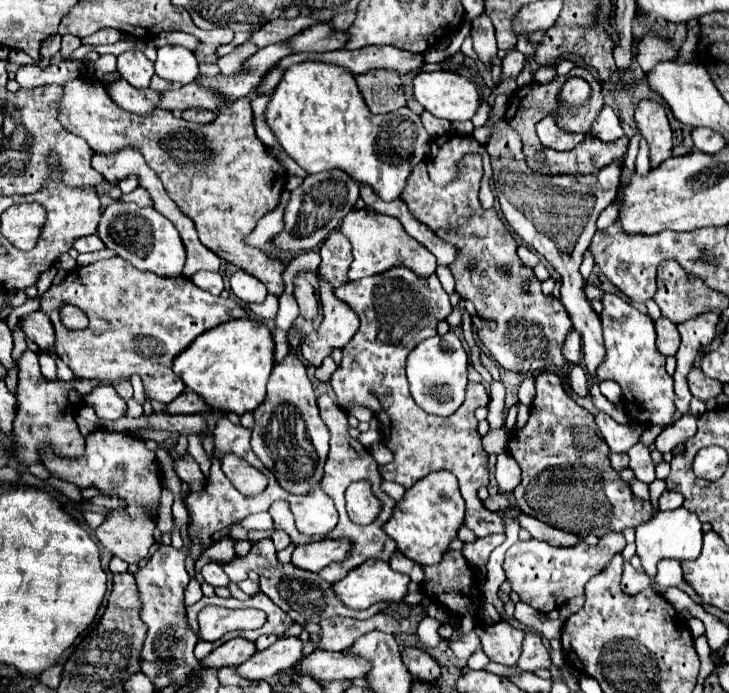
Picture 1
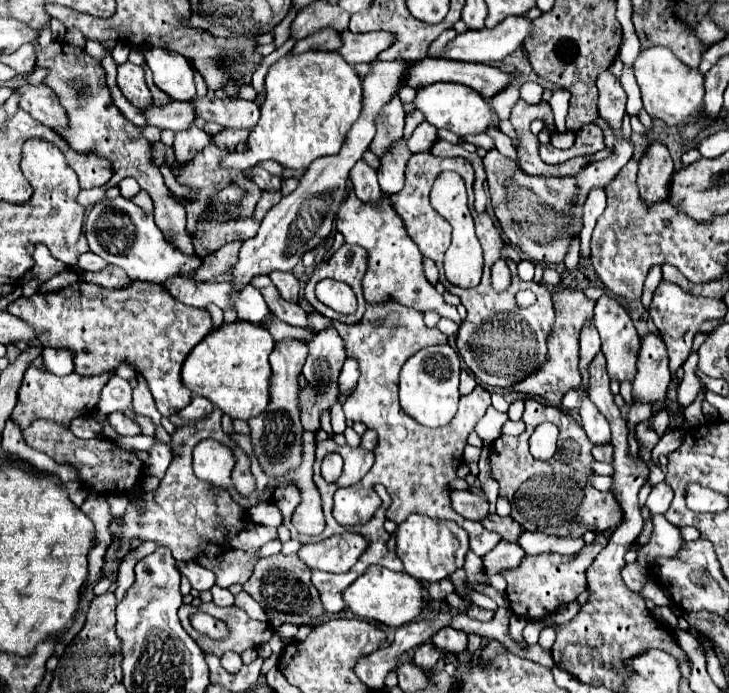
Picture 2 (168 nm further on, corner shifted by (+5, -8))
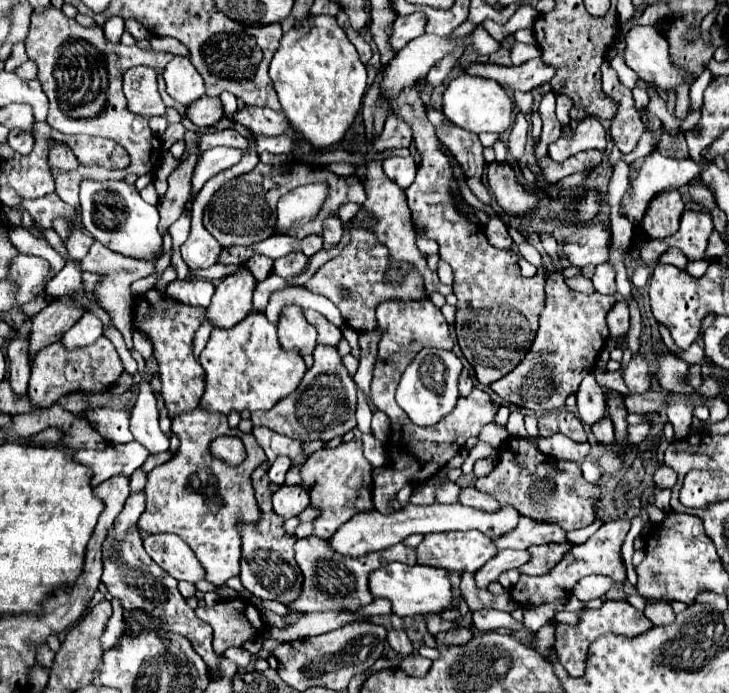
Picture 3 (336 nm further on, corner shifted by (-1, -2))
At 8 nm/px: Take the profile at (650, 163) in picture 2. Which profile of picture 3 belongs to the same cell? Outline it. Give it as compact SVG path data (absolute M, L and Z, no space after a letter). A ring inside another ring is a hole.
M671 190L671 194L661 194L655 202L651 202L651 210L647 210L641 228L653 240L667 238L679 230L683 210L683 200L677 190Z

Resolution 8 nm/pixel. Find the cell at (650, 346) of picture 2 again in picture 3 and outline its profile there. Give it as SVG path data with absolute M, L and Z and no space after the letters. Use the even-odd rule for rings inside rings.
M633 356L629 364L621 368L623 380L631 392L647 392L651 388L651 368L641 356Z

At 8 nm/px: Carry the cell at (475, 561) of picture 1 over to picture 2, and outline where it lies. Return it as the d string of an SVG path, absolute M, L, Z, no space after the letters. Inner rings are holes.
M501 540L491 552L487 552L483 556L483 574L487 578L491 578L493 574L497 574L505 568L515 568L523 556L525 556L525 552L519 544L511 544L511 542Z

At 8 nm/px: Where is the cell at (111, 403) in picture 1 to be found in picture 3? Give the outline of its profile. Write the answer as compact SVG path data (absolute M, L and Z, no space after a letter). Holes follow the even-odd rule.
M147 384L141 386L137 404L131 414L131 434L137 442L141 442L151 454L169 450L169 436L165 436L159 428L157 400L147 398Z

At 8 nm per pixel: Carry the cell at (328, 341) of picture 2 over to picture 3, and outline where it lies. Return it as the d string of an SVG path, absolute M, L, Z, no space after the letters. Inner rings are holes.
M317 344L313 352L315 364L307 370L305 378L297 386L297 390L277 402L269 412L253 412L253 426L265 426L277 434L307 442L307 440L323 440L329 442L337 436L347 434L357 426L355 410L357 410L357 386L349 376L347 368L341 364L341 356L337 348L329 348Z

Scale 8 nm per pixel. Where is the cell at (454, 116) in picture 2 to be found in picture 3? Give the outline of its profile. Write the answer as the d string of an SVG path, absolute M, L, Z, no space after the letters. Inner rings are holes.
M463 74L455 80L451 80L451 84L447 86L445 94L443 94L443 108L441 112L459 128L469 130L473 134L481 134L481 132L505 132L511 122L513 122L513 100L507 94L507 90L503 90L499 86L499 82L489 80L489 78L479 78L479 76L469 76Z

